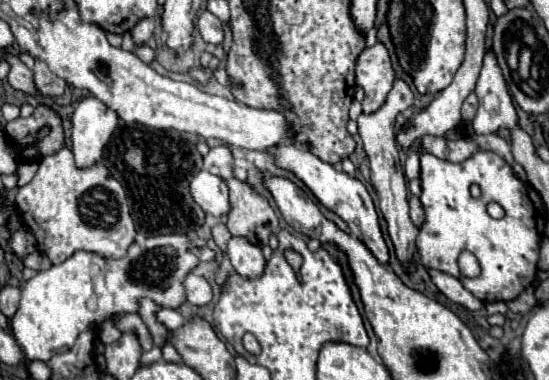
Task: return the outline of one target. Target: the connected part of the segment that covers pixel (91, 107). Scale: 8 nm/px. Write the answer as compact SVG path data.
M86 96L76 104L72 114L72 152L80 168L88 168L100 160L116 126L116 112L94 96Z

